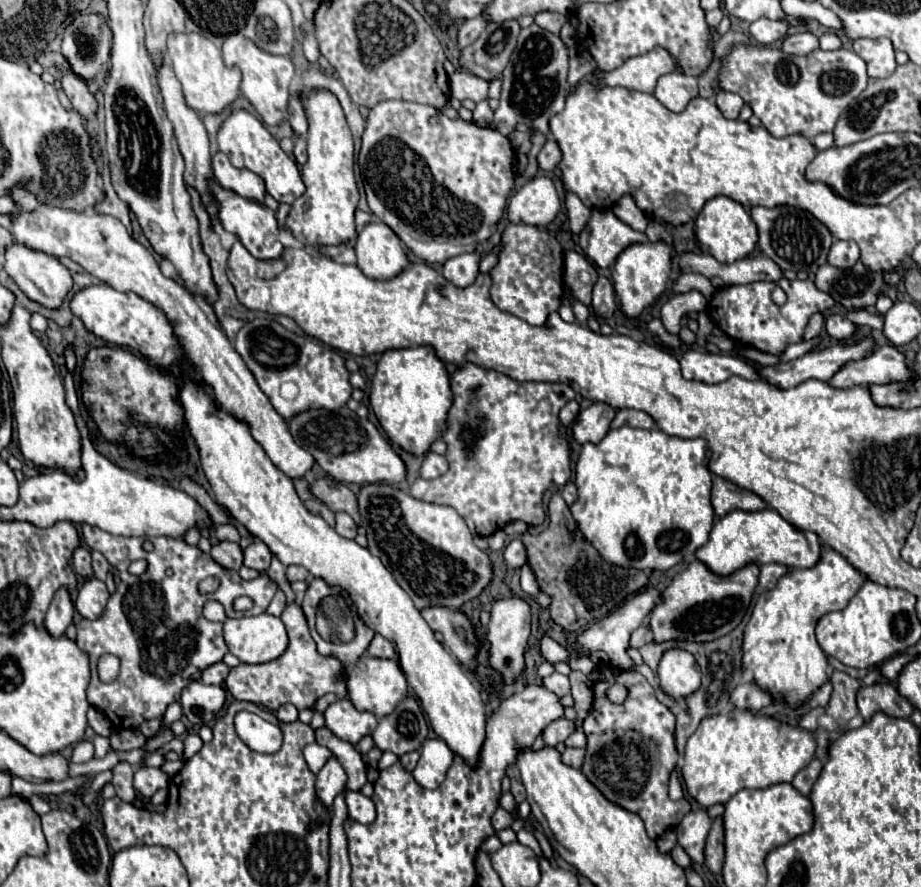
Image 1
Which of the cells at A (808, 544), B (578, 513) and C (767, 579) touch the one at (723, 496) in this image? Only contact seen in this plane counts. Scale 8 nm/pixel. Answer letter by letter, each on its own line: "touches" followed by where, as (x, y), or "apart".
A: touches (741, 510)
B: touches (710, 499)
C: apart

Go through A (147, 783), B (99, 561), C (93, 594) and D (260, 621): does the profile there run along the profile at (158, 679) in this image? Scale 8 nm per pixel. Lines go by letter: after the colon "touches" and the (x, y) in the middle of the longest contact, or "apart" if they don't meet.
A: apart
B: touches (104, 556)
C: touches (101, 614)
D: touches (246, 616)

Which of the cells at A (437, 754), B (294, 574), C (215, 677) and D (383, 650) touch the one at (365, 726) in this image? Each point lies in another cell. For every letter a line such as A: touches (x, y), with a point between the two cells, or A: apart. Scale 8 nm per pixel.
A: apart
B: apart
C: apart
D: apart

